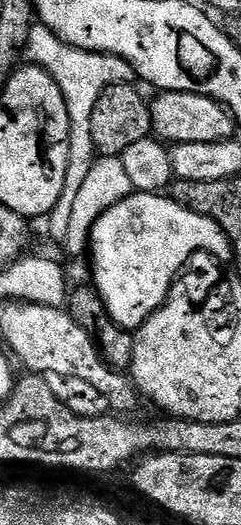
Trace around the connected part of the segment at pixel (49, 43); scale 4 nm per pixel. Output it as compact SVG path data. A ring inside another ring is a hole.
M40 21L34 22L33 28L29 30L23 55L32 66L42 67L47 73L51 73L63 97L70 101L76 99L92 101L99 97L99 93L103 93L103 89L111 85L138 82L136 71L126 59L120 59L117 55L100 55L97 51L84 51L67 45L52 29Z

